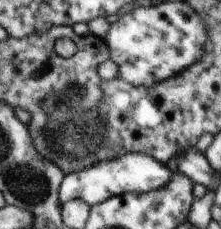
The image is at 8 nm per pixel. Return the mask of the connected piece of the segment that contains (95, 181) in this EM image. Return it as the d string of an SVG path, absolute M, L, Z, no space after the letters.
M140 152L127 153L113 160L102 160L92 167L65 175L59 187L59 205L70 200L81 199L89 206L93 206L113 198L115 195L143 194L164 187L172 174L167 164L159 162L151 155Z

